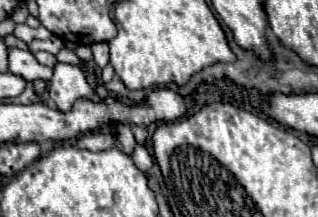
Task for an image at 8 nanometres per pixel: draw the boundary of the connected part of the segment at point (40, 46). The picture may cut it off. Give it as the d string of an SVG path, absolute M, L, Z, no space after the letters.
M50 35L48 39L44 39L44 41L32 41L32 43L28 43L28 49L32 51L32 53L36 53L36 51L48 51L48 53L52 53L52 55L56 55L60 49L64 47L64 43L62 43L62 39L58 39L58 35Z

